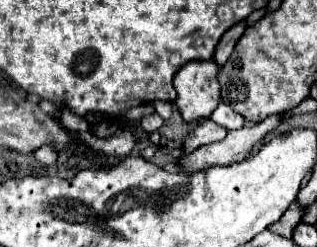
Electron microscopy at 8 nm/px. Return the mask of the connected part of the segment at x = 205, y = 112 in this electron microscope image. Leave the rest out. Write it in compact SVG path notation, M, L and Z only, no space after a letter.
M213 61L187 63L175 73L173 87L177 91L177 109L181 117L191 123L209 117L219 105L219 67Z

